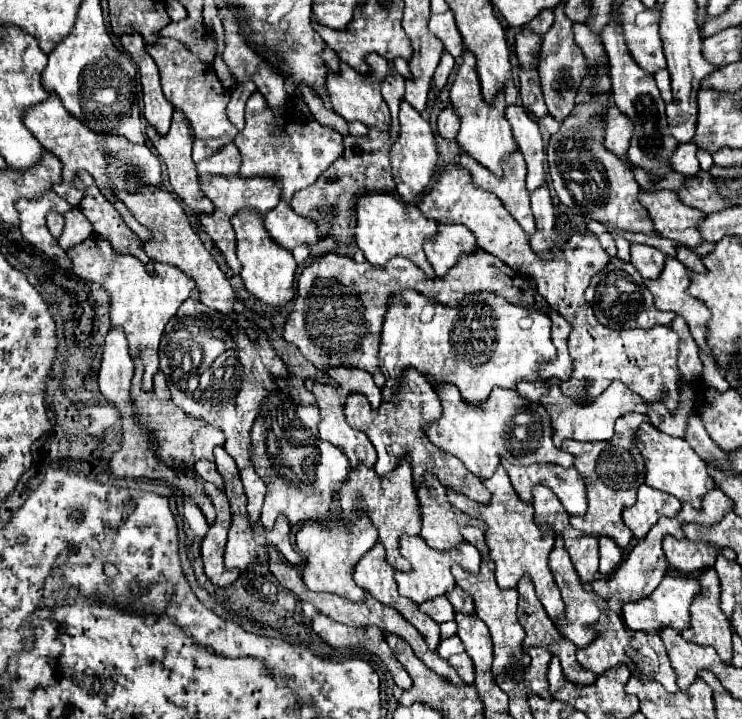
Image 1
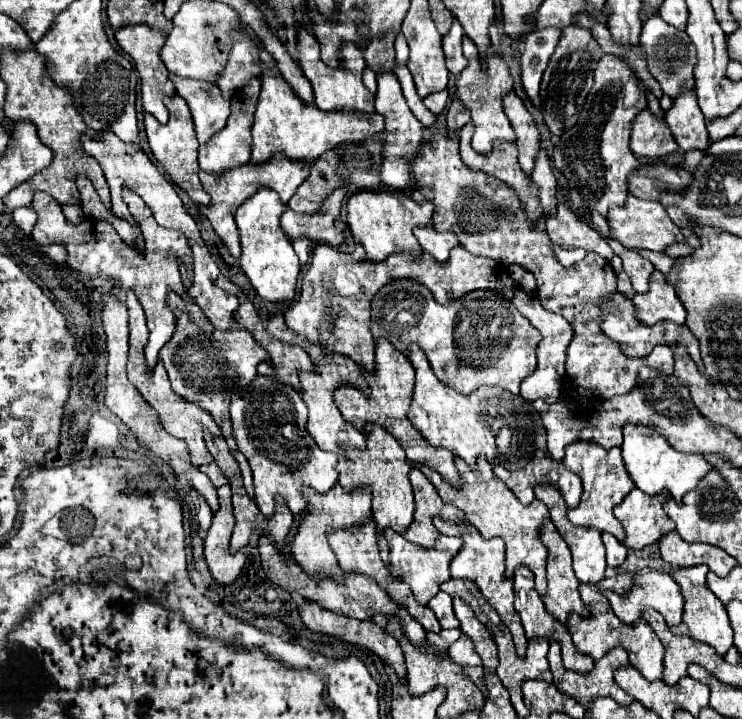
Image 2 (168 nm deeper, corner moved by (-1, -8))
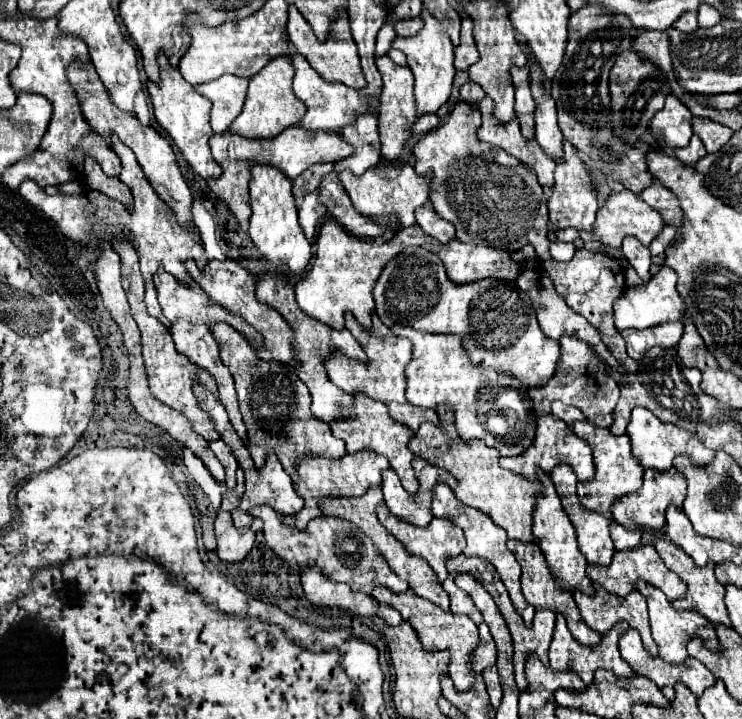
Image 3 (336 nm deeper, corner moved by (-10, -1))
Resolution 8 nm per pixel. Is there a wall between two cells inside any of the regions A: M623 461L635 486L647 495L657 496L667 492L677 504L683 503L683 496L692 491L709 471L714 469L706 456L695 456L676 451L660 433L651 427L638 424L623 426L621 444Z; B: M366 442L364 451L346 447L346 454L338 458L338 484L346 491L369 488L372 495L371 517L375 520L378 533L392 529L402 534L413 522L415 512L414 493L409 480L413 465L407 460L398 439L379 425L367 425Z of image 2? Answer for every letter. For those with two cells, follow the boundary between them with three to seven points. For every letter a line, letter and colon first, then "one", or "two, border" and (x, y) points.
A: one
B: one

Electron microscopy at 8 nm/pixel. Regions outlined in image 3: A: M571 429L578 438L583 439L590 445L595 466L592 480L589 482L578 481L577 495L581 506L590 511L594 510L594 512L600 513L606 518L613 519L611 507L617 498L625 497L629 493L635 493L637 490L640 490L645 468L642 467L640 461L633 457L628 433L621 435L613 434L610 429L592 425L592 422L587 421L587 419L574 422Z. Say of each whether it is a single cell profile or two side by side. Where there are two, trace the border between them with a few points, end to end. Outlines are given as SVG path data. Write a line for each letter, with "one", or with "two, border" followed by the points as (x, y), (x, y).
A: one

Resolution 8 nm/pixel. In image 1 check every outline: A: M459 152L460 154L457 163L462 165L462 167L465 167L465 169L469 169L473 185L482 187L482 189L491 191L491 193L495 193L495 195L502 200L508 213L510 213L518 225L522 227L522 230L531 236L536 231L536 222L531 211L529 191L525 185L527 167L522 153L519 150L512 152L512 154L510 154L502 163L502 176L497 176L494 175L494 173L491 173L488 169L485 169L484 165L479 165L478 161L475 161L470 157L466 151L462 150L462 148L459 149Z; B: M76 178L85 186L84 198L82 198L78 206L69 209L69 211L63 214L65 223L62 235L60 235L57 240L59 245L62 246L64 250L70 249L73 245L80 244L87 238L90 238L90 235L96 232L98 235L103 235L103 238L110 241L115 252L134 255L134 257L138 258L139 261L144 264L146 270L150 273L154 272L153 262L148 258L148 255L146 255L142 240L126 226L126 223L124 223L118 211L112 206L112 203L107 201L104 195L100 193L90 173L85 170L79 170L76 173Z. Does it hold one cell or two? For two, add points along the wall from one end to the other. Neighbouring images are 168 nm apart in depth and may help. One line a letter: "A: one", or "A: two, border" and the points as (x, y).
A: one
B: two, border (76, 206), (89, 222), (93, 231)

